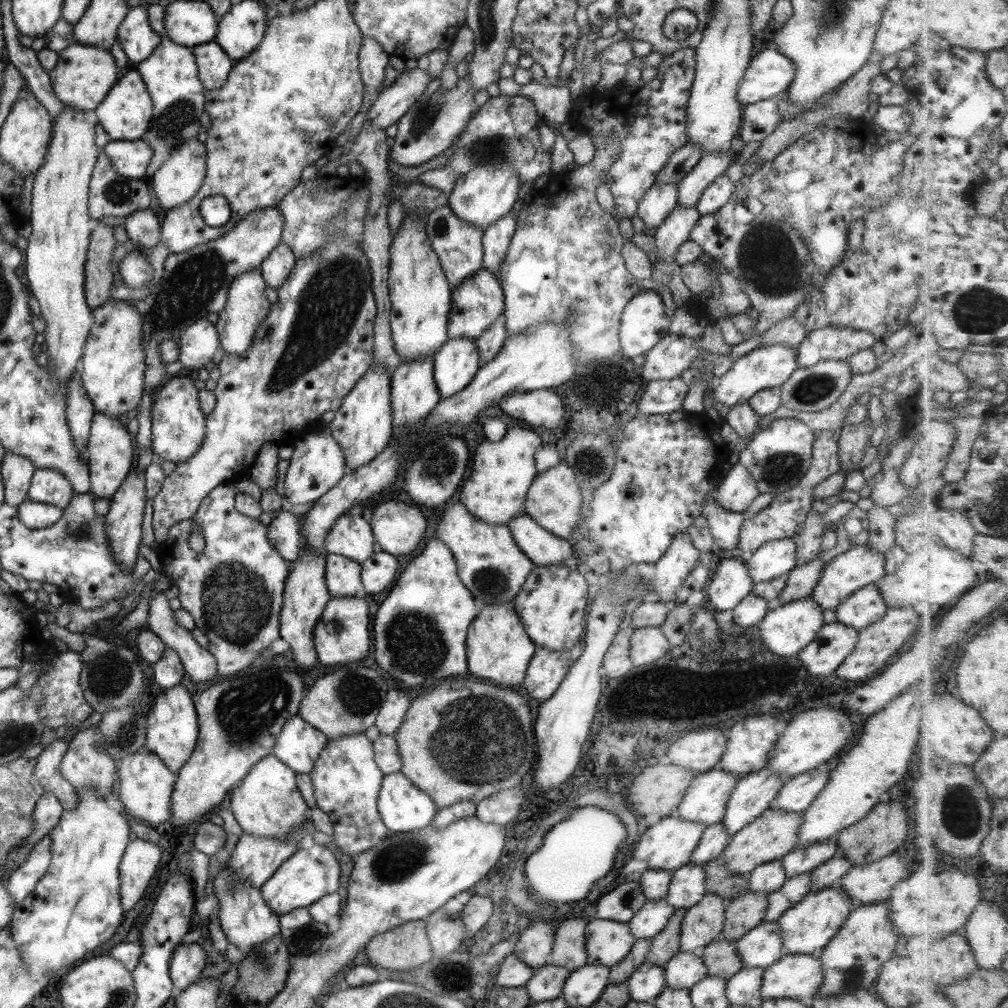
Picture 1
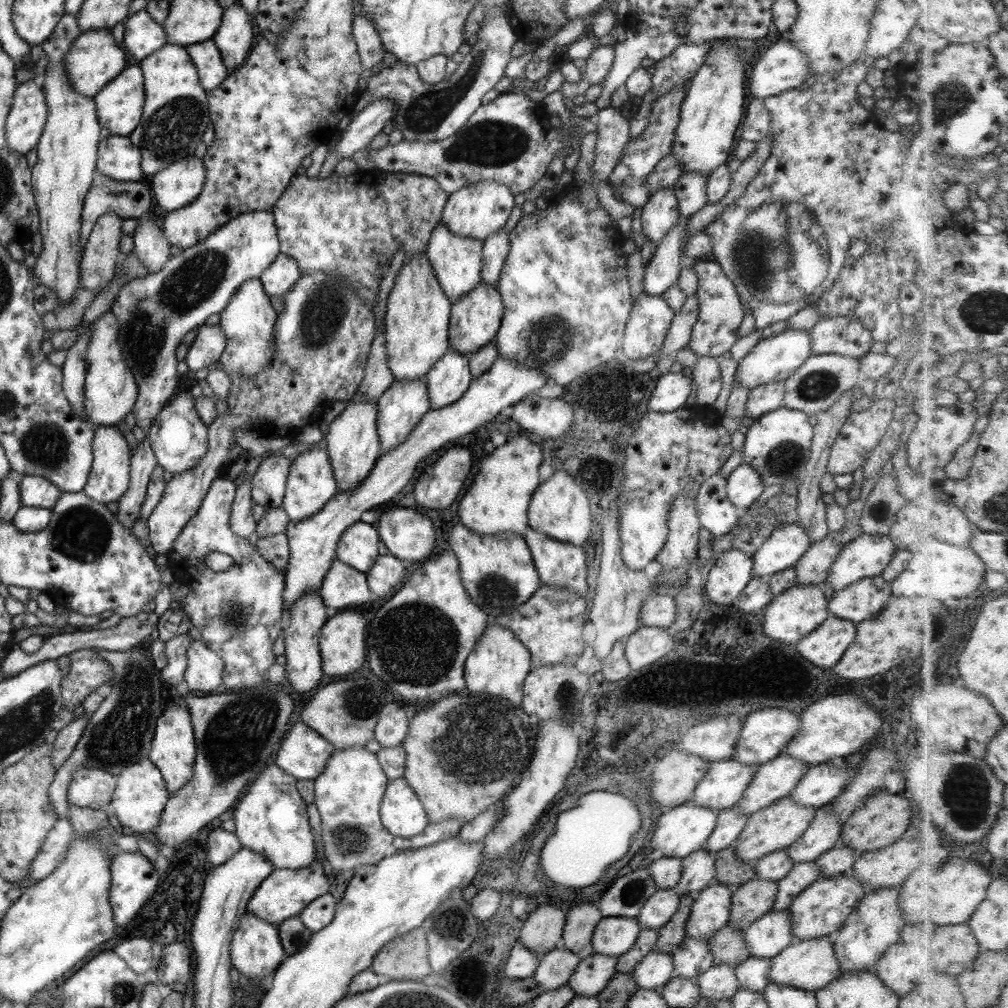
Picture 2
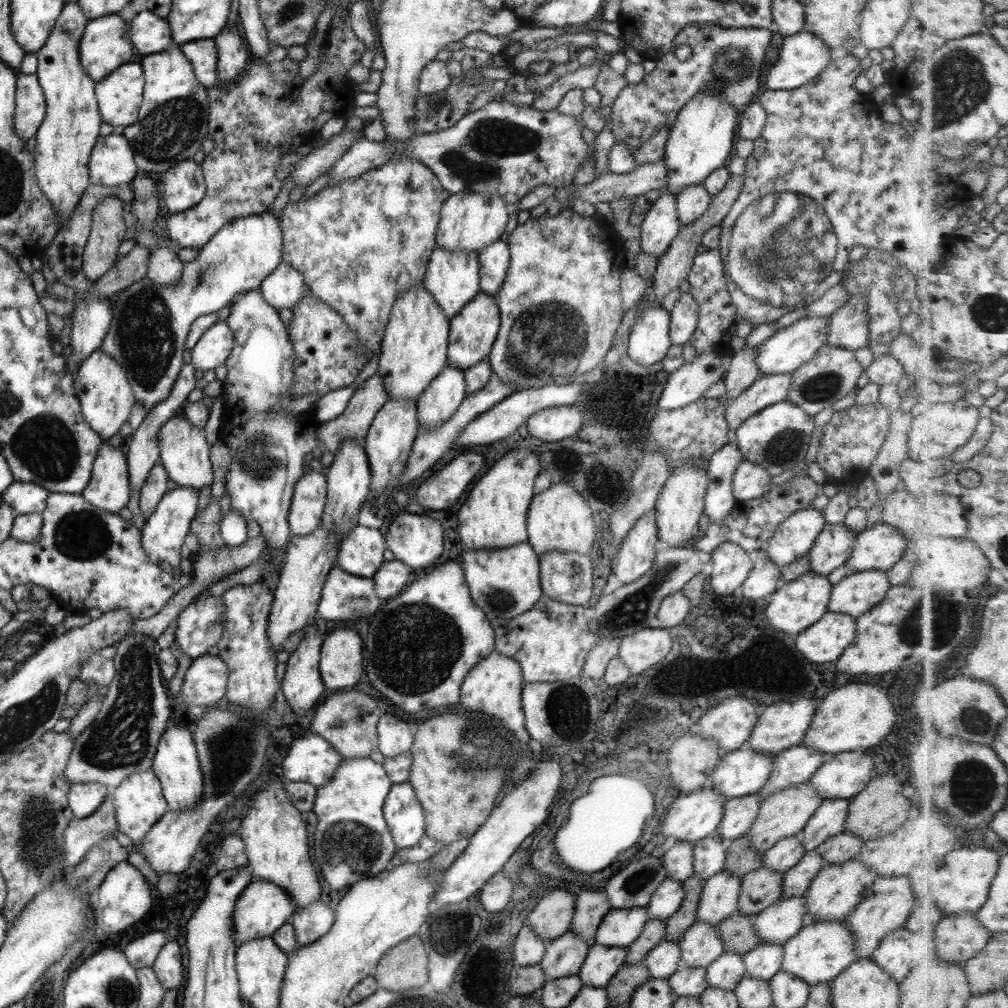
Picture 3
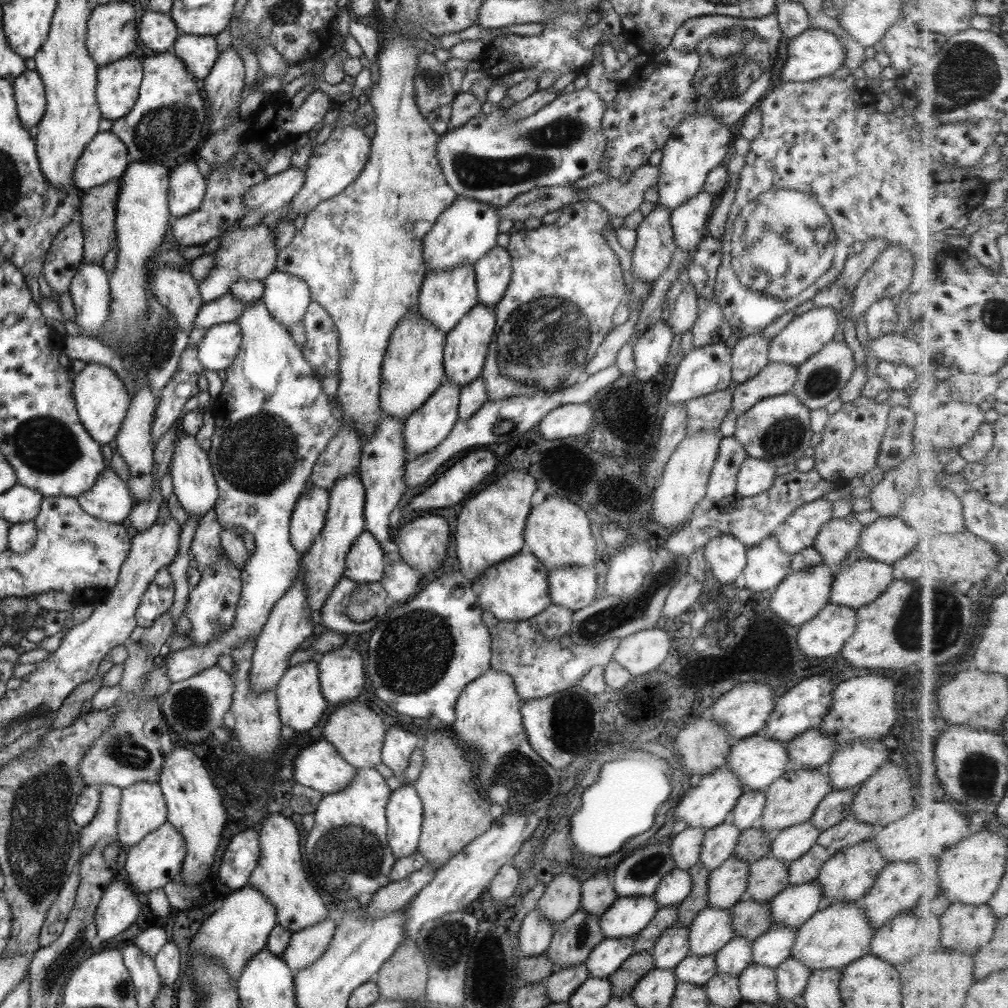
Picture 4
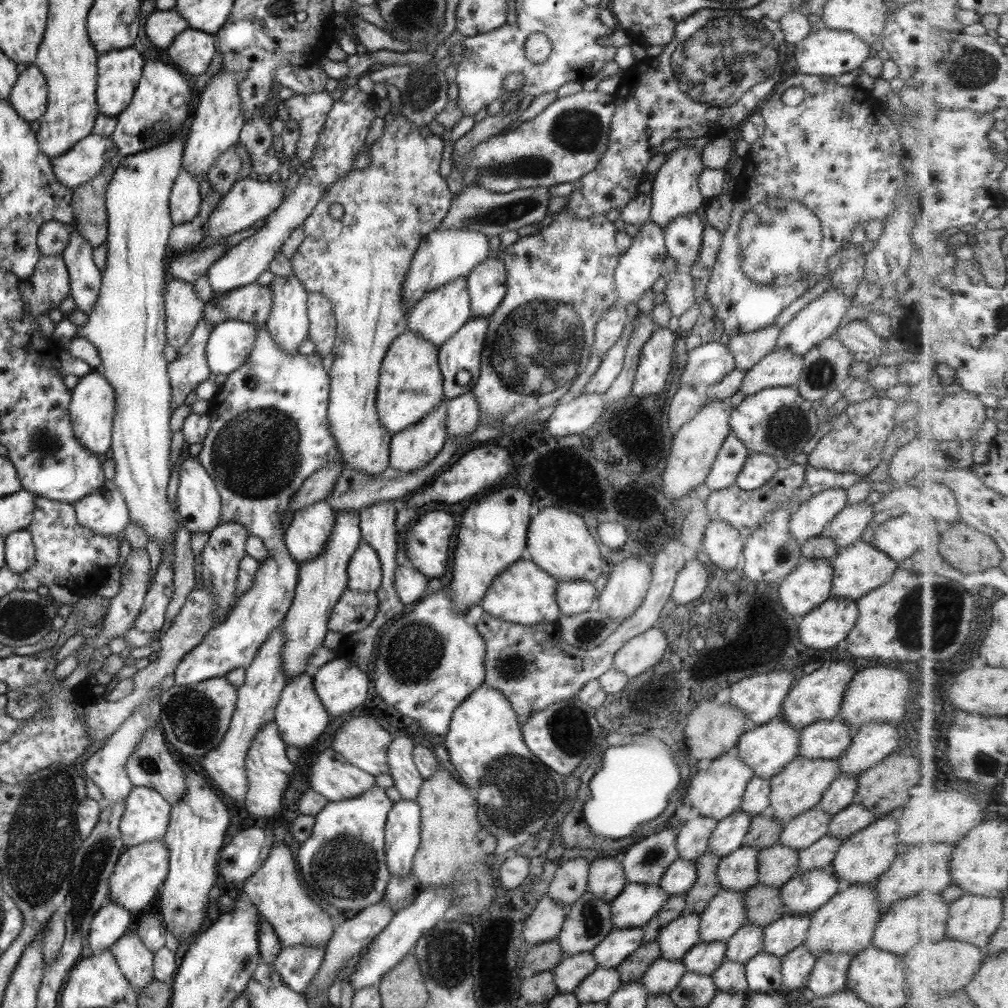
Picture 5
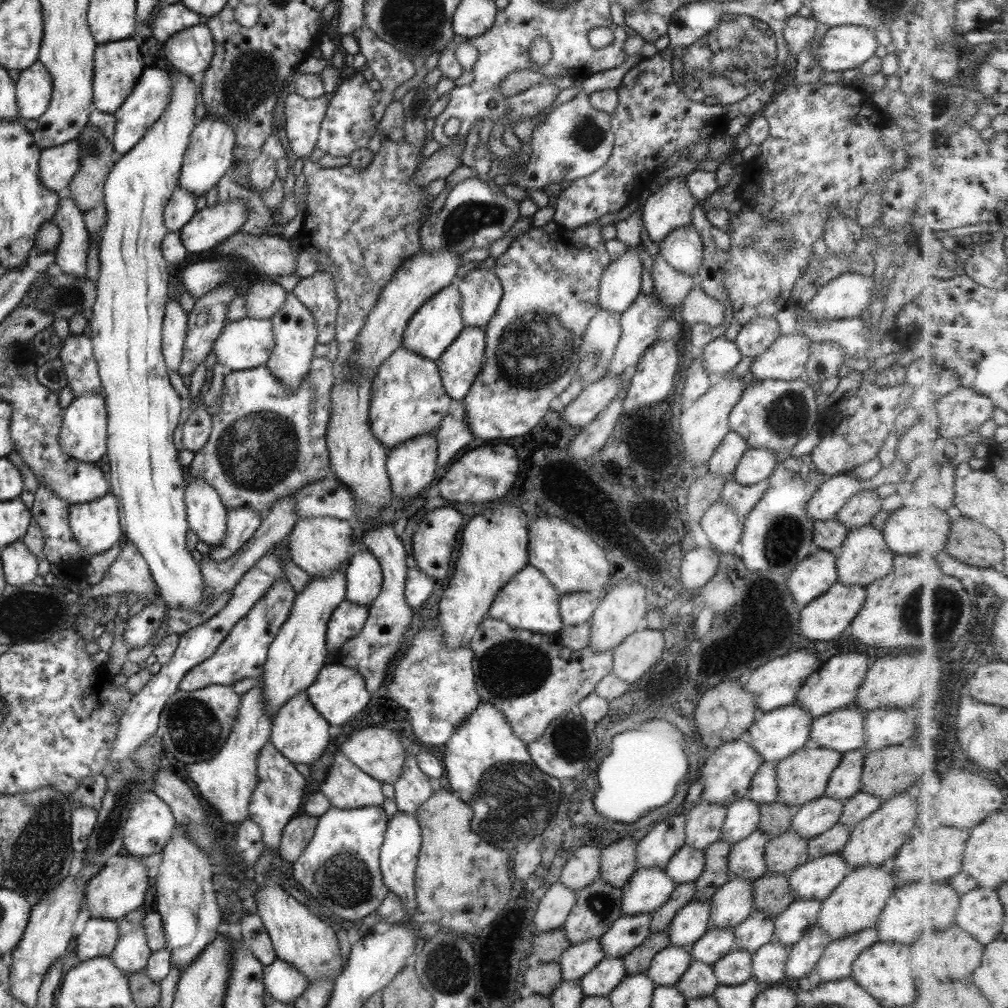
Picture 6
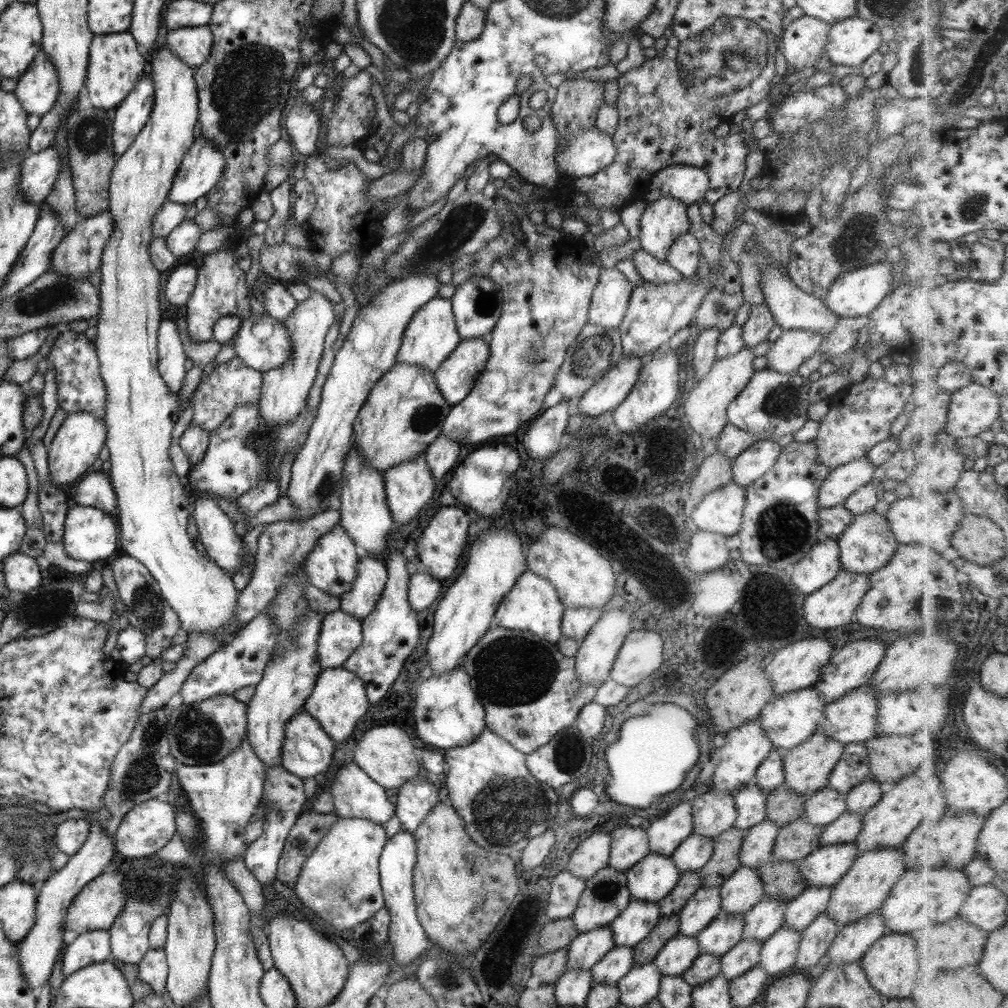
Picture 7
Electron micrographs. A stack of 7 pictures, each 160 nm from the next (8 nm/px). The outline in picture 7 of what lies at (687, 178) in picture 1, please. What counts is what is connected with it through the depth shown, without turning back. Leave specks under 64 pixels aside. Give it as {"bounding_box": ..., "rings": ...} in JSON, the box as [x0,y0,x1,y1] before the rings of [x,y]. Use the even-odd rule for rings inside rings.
{"bounding_box":[666,234,700,279],"rings":[[[680,234],[670,244],[666,263],[673,267],[685,279],[696,275],[697,261],[700,255],[698,242],[692,234]]]}

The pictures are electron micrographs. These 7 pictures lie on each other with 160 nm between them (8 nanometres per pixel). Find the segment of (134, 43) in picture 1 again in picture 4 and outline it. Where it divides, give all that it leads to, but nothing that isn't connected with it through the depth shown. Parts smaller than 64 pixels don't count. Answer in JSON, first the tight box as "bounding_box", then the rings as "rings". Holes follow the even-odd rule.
{"bounding_box":[137,10,179,53],"rings":[[[145,10],[138,21],[137,30],[139,40],[157,53],[171,50],[179,35],[175,23],[168,14],[153,10]]]}

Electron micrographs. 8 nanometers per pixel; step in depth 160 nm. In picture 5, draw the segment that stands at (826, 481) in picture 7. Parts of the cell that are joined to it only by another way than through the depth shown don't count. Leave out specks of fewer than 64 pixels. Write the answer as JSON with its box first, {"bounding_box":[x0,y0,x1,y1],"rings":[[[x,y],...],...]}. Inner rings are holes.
{"bounding_box":[788,487,846,543],"rings":[[[843,487],[815,493],[792,511],[788,522],[791,536],[803,543],[809,537],[823,535],[831,519],[846,505],[846,500]]]}

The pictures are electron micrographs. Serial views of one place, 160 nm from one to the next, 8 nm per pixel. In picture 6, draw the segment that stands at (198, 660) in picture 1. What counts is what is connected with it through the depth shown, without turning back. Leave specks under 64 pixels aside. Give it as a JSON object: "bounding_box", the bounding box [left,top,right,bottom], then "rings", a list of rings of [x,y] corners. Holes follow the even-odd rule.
{"bounding_box":[155,684,240,765],"rings":[[[210,684],[205,686],[205,688],[198,688],[189,692],[178,690],[165,703],[158,718],[155,734],[159,735],[164,750],[169,752],[175,760],[179,760],[179,762],[183,762],[185,765],[211,760],[228,739],[239,705],[240,695],[235,694],[230,685]]]}

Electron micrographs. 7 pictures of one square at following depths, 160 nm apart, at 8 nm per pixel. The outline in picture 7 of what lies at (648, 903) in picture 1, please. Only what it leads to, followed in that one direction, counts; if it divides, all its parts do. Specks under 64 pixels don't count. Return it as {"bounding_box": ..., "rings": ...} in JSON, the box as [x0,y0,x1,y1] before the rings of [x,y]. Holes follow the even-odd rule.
{"bounding_box":[671,832,712,872],"rings":[[[692,832],[671,854],[671,859],[680,872],[698,871],[711,857],[712,838],[703,838],[703,836],[697,835]]]}

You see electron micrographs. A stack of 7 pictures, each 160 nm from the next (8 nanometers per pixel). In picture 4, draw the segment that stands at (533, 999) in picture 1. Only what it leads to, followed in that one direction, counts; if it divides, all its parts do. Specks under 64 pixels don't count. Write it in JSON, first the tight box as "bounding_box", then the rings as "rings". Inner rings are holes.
{"bounding_box":[545,909,603,970],"rings":[[[577,909],[555,926],[545,954],[555,970],[577,966],[586,961],[593,947],[603,939],[599,917]]]}

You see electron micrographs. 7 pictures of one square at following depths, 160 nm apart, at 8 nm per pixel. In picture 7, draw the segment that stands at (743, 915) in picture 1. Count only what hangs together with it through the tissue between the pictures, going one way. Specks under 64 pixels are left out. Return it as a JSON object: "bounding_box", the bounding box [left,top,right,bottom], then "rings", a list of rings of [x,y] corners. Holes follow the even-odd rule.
{"bounding_box":[771,817,824,862],"rings":[[[803,817],[779,826],[771,860],[797,862],[819,848],[824,826],[809,824]]]}

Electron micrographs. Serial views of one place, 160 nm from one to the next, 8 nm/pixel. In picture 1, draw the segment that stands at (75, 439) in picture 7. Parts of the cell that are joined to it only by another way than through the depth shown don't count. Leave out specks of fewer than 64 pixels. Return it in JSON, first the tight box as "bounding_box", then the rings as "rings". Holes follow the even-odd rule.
{"bounding_box":[75,301,145,418],"rings":[[[106,301],[92,310],[93,325],[75,366],[94,412],[117,418],[136,408],[143,394],[145,357],[141,348],[141,316],[127,301]]]}

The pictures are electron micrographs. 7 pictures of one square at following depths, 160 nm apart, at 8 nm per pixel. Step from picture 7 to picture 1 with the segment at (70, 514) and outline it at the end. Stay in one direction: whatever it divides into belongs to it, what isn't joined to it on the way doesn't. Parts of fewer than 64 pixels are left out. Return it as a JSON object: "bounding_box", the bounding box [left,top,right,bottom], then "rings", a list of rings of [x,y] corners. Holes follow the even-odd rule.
{"bounding_box":[86,412,136,499],"rings":[[[95,412],[90,424],[86,444],[86,465],[88,466],[89,492],[97,499],[113,496],[125,476],[135,465],[136,449],[133,437],[119,421],[100,412]]]}

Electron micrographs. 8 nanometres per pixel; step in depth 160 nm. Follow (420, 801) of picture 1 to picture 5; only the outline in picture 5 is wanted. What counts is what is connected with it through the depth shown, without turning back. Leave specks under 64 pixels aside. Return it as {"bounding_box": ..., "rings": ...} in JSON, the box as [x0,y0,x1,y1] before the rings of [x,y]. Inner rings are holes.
{"bounding_box":[384,799,419,876],"rings":[[[399,799],[392,804],[384,826],[384,856],[390,876],[410,875],[419,842],[419,806],[416,800]]]}

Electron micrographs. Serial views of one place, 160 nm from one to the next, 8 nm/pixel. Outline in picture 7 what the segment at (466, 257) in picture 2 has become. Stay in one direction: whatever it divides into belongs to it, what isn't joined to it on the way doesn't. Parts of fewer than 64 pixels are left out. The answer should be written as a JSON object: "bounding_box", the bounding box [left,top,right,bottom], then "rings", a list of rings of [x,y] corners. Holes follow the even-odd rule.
{"bounding_box":[395,296,460,374],"rings":[[[435,296],[415,312],[406,325],[401,342],[396,352],[395,365],[415,365],[427,369],[433,374],[449,357],[450,352],[458,345],[460,341],[455,329],[455,320],[453,319],[451,300]]]}

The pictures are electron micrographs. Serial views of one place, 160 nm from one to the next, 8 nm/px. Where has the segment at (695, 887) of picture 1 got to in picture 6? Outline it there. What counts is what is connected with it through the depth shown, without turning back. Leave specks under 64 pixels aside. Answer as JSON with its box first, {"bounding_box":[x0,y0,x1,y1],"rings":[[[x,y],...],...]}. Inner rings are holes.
{"bounding_box":[719,798,758,845],"rings":[[[746,798],[735,800],[726,807],[725,821],[720,828],[719,840],[730,845],[735,844],[735,842],[747,838],[751,832],[757,829],[758,823],[758,804]]]}

